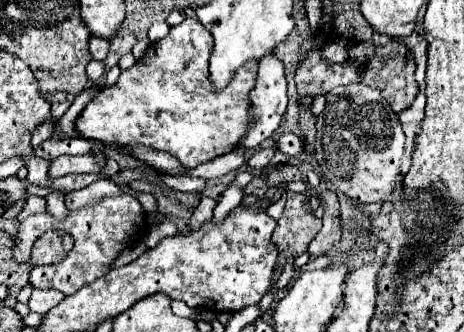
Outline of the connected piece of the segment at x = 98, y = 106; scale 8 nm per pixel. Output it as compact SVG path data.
M186 17L180 25L174 25L164 39L152 43L144 53L144 57L138 59L138 63L122 71L112 87L104 87L84 107L84 111L76 119L78 133L86 139L94 139L116 149L134 147L134 145L154 147L158 151L174 155L184 167L196 167L200 163L208 163L214 157L232 151L246 133L250 123L248 93L256 83L258 63L252 61L244 65L224 91L212 91L212 85L208 83L210 53L212 53L212 35L208 35L208 29L198 19Z

